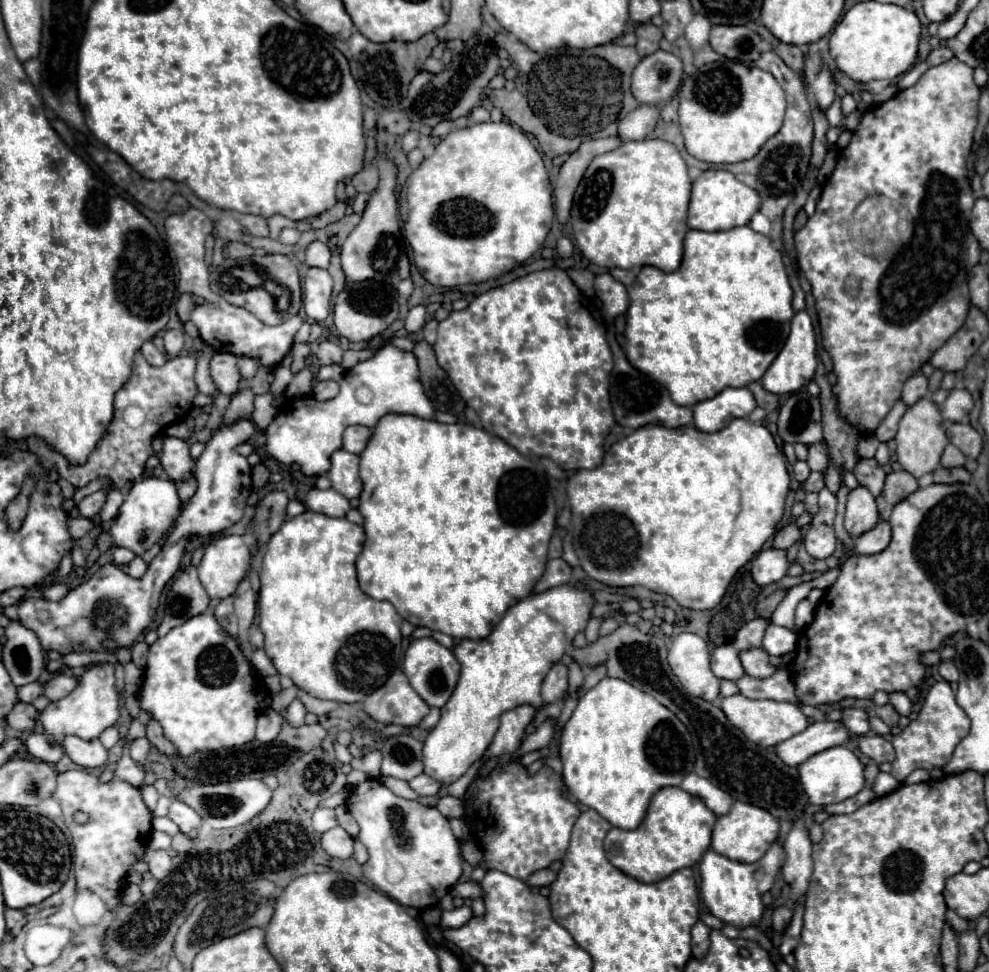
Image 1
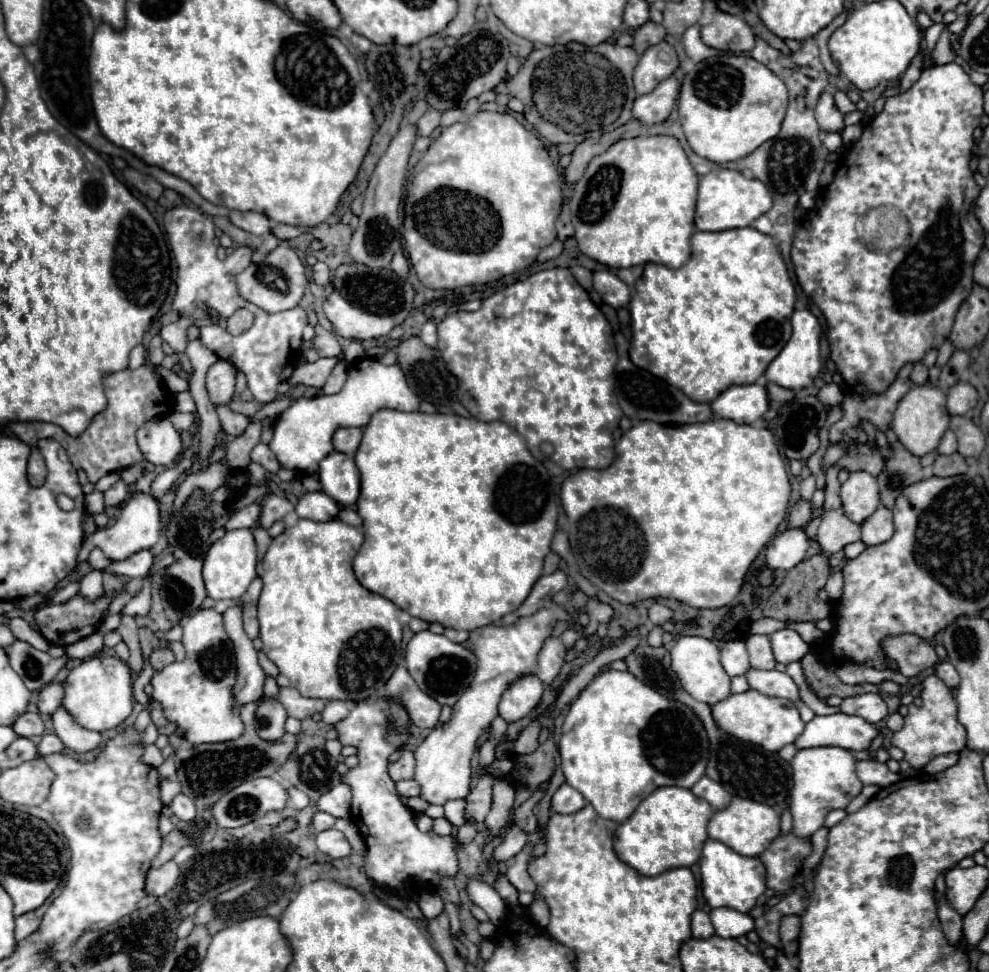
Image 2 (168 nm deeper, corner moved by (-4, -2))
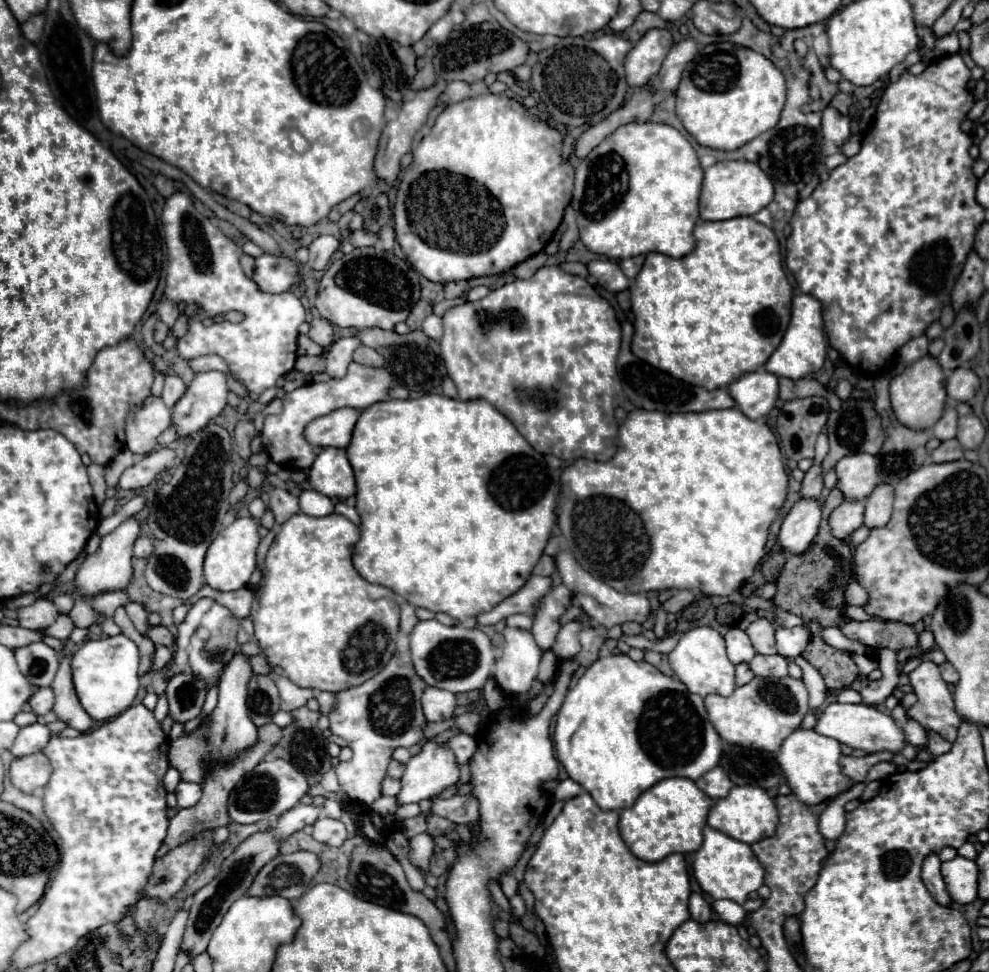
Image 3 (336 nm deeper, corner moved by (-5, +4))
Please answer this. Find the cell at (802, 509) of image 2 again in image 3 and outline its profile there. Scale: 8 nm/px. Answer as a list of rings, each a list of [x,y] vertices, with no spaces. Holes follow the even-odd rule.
[[[811,466],[803,478],[803,486],[801,486],[801,498],[811,500],[811,498],[819,498],[823,492],[823,476],[821,476],[821,466]]]

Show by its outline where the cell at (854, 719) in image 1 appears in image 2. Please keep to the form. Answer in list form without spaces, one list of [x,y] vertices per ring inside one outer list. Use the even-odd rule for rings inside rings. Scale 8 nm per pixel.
[[[872,692],[844,698],[840,710],[846,714],[862,716],[872,724],[878,724],[880,720],[884,720],[888,716],[888,706],[886,706],[882,694],[872,694]]]

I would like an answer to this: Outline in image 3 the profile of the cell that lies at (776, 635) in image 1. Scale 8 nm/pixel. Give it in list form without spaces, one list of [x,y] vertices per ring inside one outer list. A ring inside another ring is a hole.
[[[779,626],[775,630],[775,640],[777,640],[777,652],[781,656],[793,660],[809,644],[809,632],[803,626],[795,626],[795,628],[781,628]]]

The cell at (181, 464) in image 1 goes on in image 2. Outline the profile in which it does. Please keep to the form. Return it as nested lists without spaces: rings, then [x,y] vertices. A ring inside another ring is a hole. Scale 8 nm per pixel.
[[[158,416],[148,420],[136,436],[142,456],[152,464],[172,466],[180,456],[182,440],[170,422],[170,416]]]

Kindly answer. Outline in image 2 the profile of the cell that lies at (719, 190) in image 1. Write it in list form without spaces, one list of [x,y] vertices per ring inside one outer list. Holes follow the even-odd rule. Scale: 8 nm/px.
[[[714,170],[700,178],[698,204],[696,204],[696,228],[706,232],[730,230],[750,226],[758,216],[772,208],[772,196],[768,188],[756,178],[746,178],[738,170]]]

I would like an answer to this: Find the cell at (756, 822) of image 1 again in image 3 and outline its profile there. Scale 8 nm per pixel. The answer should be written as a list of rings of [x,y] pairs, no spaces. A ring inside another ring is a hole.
[[[733,786],[729,796],[721,798],[715,802],[715,806],[709,810],[707,824],[739,842],[745,844],[755,844],[761,838],[769,838],[775,834],[779,816],[777,816],[777,806],[773,798],[761,790],[759,786]]]

